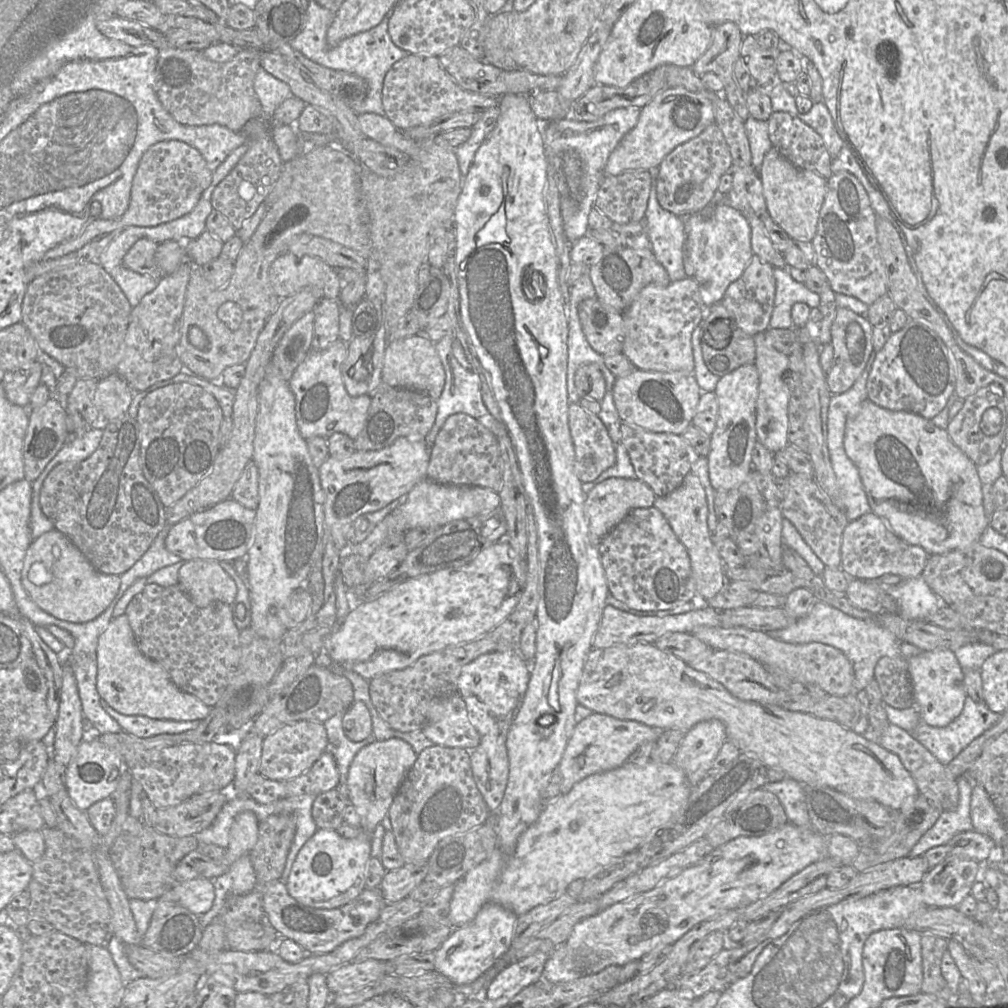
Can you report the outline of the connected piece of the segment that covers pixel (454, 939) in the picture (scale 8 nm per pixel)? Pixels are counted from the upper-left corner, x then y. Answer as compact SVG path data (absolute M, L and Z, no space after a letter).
M485 903L471 923L455 926L434 952L435 971L446 976L455 985L469 984L477 980L508 952L517 918L514 912L498 903Z

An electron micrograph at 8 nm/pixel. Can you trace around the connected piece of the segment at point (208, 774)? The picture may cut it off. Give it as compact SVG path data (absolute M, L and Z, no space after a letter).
M214 741L198 745L202 745L206 753L205 766L201 773L201 789L220 791L228 783L233 783L236 750Z

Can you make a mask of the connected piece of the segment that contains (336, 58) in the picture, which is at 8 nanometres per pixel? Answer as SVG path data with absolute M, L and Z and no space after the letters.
M307 1L307 10L308 10L308 22L306 24L303 32L292 42L292 47L297 51L301 52L304 56L309 58L310 60L330 69L340 70L348 73L353 73L355 75L361 76L365 78L370 85L370 96L367 103L362 105L362 110L356 111L358 114L360 113L376 113L381 116L386 116L385 111L381 101L381 93L382 86L385 75L391 69L394 63L399 61L400 59L406 57L408 54L407 51L398 47L391 39L391 36L388 31L388 19L389 17L385 17L380 24L376 27L364 31L350 37L343 39L337 46L331 47L327 43L327 31L334 19L334 12L331 12L328 9L323 8L318 3L315 4L315 1Z

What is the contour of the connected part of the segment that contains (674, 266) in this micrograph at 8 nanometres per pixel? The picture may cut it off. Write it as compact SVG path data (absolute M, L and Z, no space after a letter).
M651 169L650 173L652 187L643 225L657 261L662 264L671 282L673 282L686 277L683 263L685 248L684 218L661 207L655 188L657 169Z

